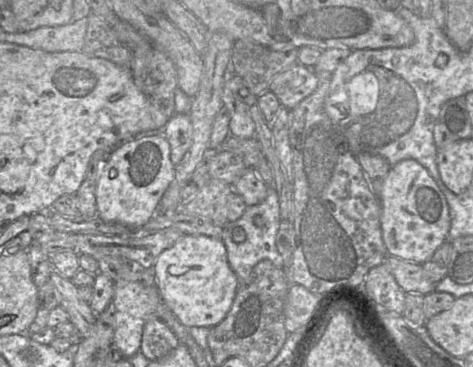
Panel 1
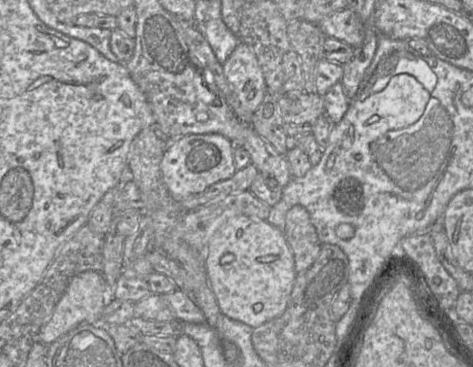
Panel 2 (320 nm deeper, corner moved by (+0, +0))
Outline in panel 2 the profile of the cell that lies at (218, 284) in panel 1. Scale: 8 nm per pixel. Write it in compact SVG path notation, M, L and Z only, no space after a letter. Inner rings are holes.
M225 210L210 220L204 266L221 313L256 328L285 312L297 271L282 229L234 211Z

